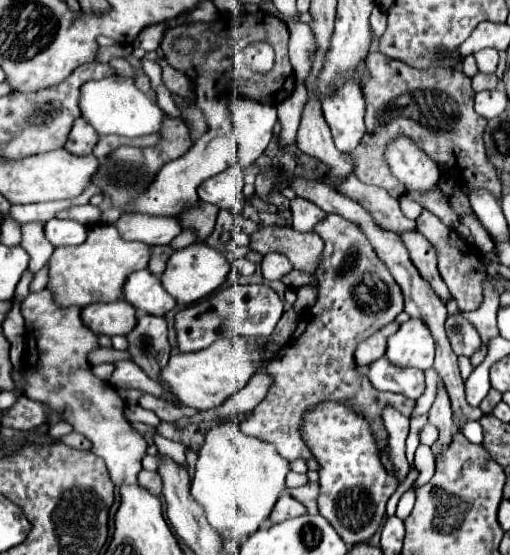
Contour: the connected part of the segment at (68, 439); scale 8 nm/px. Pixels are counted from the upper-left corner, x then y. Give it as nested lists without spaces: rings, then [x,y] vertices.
[[[71,432],[71,434],[65,434],[59,438],[63,444],[71,446],[71,448],[79,448],[79,450],[89,450],[89,440],[85,436],[81,436],[79,432]]]

